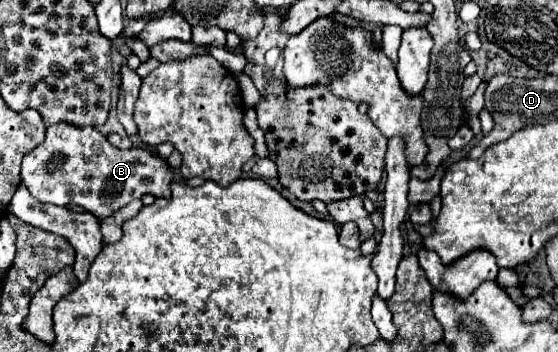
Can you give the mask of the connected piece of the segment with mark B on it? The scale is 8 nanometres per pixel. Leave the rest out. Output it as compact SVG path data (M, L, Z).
M67 122L49 126L45 142L25 154L21 162L21 184L29 188L31 196L57 206L83 206L97 218L107 218L143 194L171 196L171 178L173 170L167 166L167 160L151 150L137 146L119 150L97 128L67 126Z

